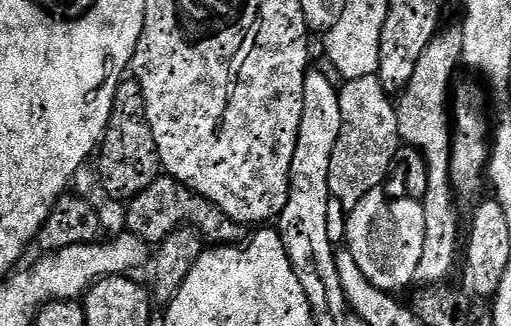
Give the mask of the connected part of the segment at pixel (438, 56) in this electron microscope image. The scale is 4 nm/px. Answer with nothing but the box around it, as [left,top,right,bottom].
[395,26,464,288]

